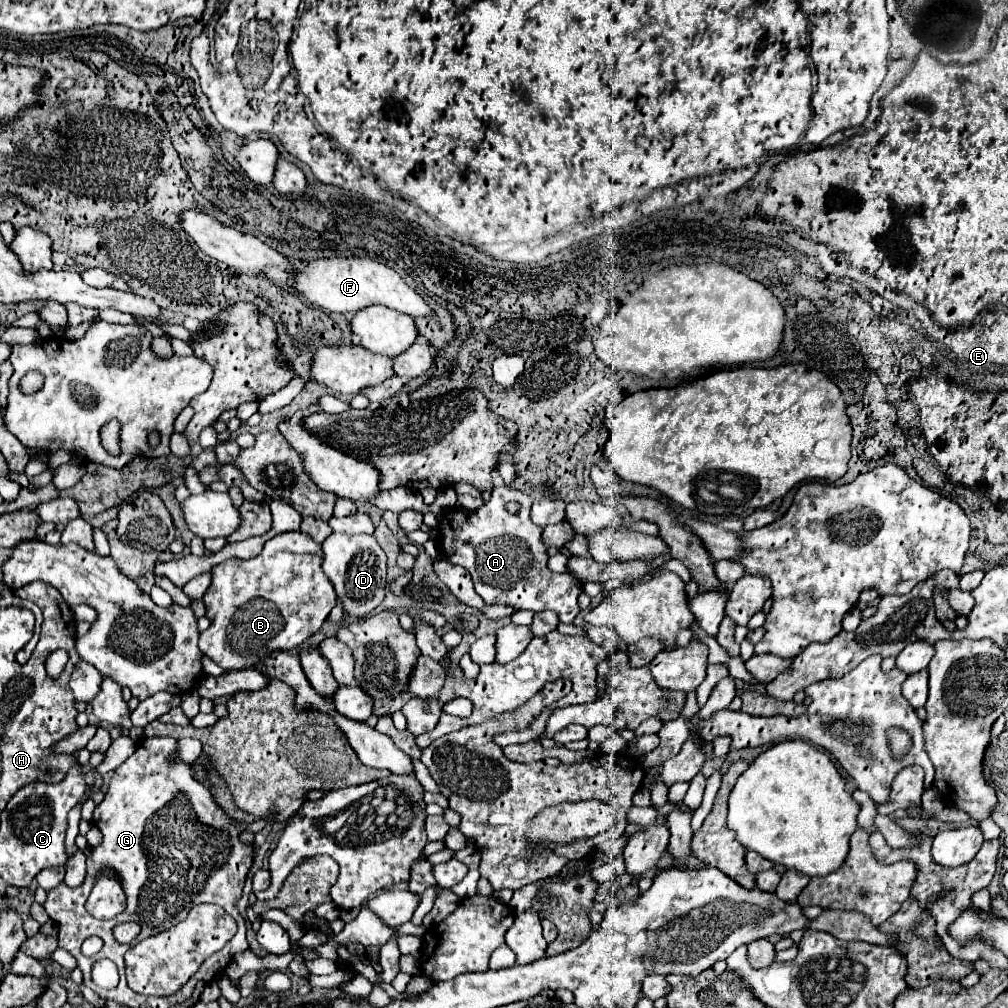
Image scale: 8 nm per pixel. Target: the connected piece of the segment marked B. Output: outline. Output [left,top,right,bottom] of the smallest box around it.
[198,531,336,671]

